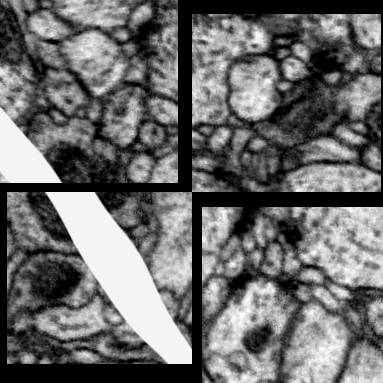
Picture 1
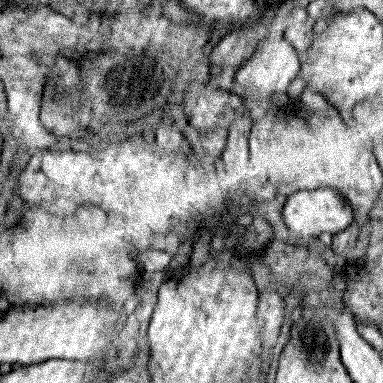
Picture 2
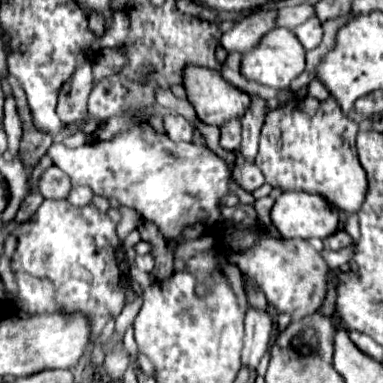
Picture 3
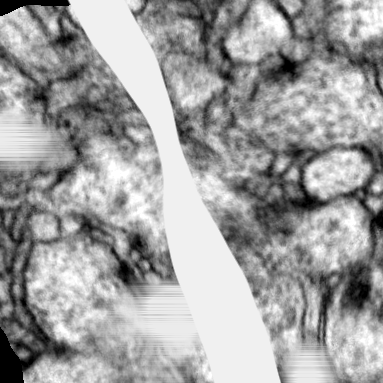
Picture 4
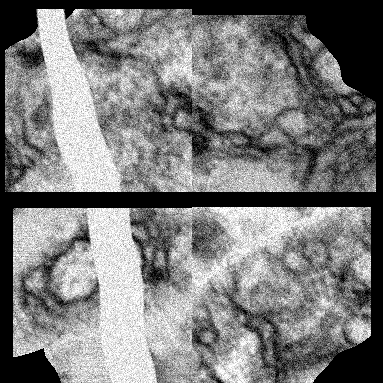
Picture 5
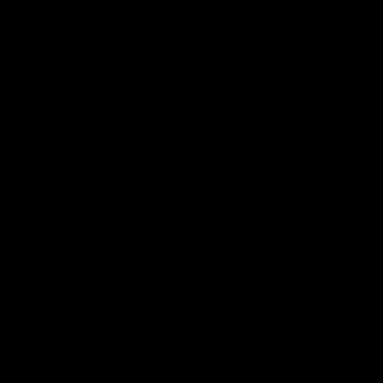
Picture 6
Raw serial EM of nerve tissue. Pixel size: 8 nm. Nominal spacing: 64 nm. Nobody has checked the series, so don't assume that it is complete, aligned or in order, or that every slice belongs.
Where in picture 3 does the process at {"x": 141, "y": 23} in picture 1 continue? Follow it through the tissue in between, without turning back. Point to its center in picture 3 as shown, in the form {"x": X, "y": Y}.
{"x": 316, "y": 90}

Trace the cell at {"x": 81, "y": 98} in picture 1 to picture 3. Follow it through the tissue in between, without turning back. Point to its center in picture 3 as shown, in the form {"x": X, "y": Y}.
{"x": 243, "y": 38}

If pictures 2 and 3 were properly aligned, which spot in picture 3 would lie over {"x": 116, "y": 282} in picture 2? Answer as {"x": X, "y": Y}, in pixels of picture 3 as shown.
{"x": 104, "y": 286}

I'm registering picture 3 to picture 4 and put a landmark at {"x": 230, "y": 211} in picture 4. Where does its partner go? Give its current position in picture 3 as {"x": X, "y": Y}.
{"x": 197, "y": 218}

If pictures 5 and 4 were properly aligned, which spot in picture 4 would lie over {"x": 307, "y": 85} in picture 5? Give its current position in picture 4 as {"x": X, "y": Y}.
{"x": 20, "y": 255}

